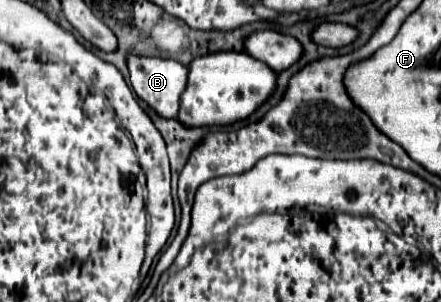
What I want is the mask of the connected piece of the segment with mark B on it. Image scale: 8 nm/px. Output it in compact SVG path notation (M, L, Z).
M128 55L126 63L128 63L128 71L130 71L130 83L132 83L132 89L136 91L136 95L142 101L146 101L154 111L158 111L162 117L176 117L178 99L186 85L186 67L174 59L140 57L140 55Z

